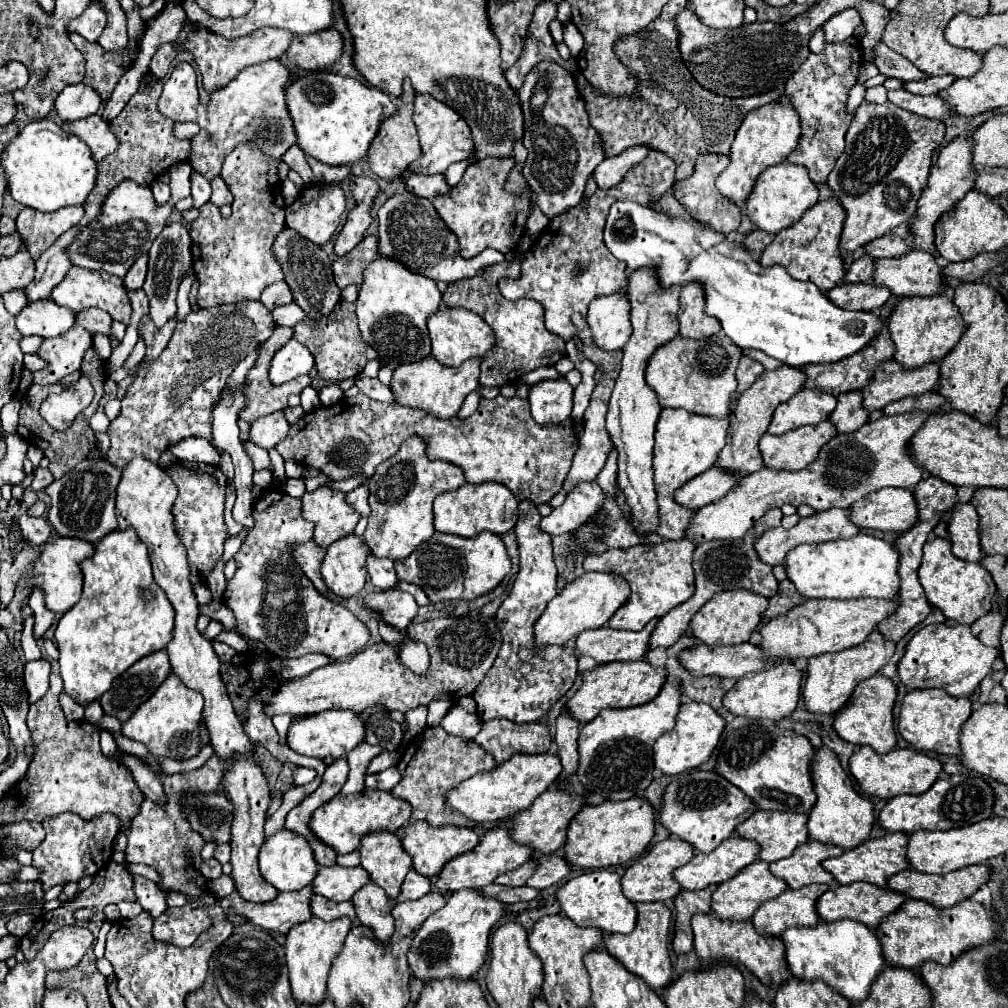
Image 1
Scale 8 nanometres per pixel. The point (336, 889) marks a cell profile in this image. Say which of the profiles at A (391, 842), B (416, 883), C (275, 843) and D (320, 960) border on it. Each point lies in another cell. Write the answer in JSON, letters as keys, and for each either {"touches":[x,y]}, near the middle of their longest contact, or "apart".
{"A":{"touches":[366,871]},"B":"apart","C":{"touches":[315,876]},"D":"apart"}

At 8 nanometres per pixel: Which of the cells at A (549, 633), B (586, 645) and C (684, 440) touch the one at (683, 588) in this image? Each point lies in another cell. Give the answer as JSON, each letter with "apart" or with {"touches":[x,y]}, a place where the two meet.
{"A":{"touches":[625,581]},"B":{"touches":[632,630]},"C":{"touches":[674,540]}}

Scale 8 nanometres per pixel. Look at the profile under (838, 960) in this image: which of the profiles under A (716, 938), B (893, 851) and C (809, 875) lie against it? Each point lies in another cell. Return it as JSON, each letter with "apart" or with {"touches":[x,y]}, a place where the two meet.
{"A":{"touches":[785,956]},"B":"apart","C":"apart"}

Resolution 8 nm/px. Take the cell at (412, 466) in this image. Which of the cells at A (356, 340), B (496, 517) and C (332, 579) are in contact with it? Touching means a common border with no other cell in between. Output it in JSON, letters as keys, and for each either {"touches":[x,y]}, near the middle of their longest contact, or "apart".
{"A":"apart","B":{"touches":[435,498]},"C":{"touches":[367,544]}}

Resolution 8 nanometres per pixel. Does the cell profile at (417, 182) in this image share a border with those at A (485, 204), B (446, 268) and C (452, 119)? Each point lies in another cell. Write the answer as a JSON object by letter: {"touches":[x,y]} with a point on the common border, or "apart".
{"A":{"touches":[443,194]},"B":{"touches":[419,196]},"C":{"touches":[427,173]}}

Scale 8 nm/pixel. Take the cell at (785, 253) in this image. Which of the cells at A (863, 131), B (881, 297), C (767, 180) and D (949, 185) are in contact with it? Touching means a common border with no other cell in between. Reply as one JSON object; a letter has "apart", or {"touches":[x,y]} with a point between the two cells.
{"A":{"touches":[843,222]},"B":{"touches":[834,287]},"C":{"touches":[798,219]},"D":"apart"}

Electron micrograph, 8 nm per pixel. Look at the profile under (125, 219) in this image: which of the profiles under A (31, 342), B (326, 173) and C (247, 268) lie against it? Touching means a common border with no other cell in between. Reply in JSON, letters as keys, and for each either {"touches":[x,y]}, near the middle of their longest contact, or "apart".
{"A":"apart","B":"apart","C":"apart"}

